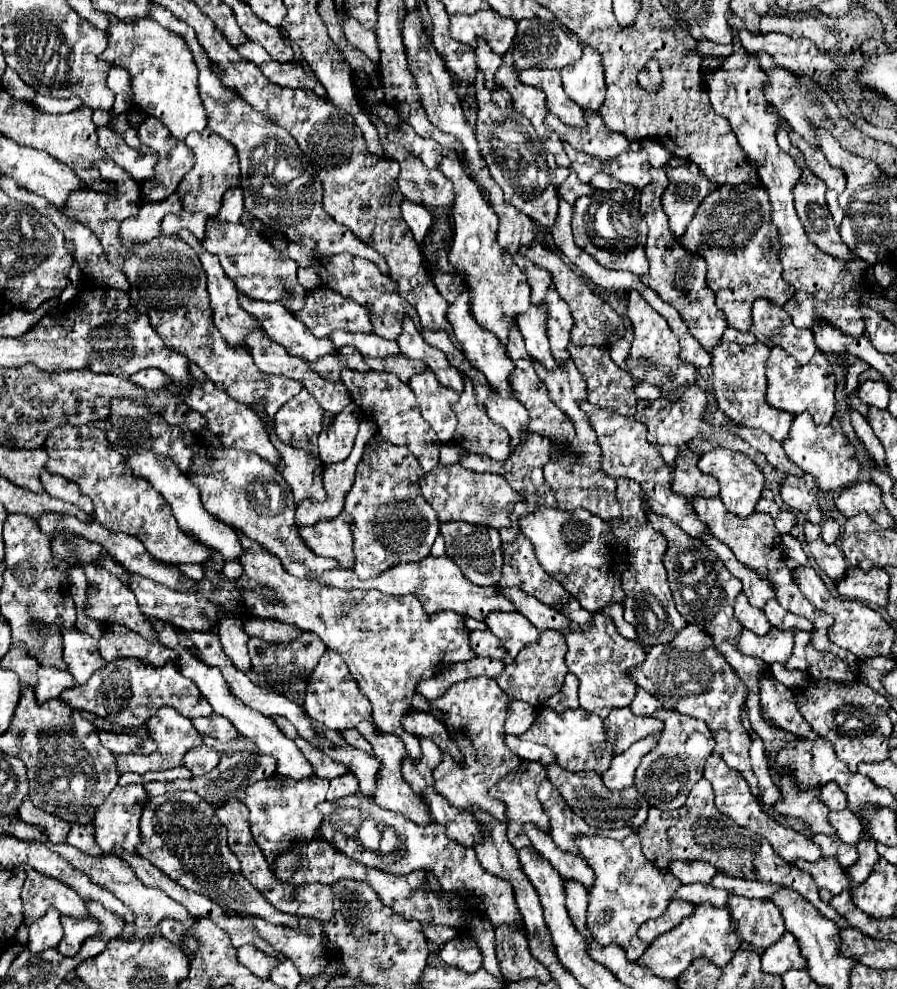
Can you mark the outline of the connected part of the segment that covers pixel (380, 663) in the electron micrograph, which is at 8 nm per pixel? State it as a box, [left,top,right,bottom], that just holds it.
[239,535,477,757]

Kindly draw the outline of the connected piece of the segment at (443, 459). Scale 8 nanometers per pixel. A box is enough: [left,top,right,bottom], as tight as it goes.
[439,443,463,465]

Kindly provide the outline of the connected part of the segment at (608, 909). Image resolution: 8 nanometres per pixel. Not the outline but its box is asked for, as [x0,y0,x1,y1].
[577,831,681,963]

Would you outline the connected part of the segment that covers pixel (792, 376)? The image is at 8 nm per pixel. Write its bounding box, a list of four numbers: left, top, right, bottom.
[767,347,835,425]

